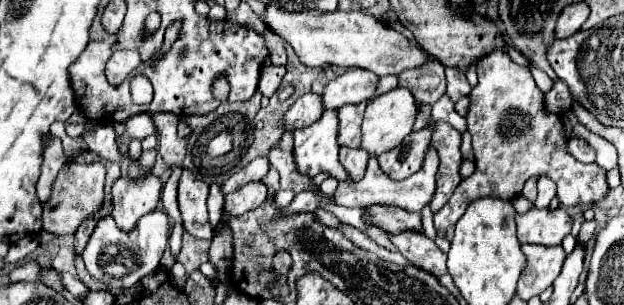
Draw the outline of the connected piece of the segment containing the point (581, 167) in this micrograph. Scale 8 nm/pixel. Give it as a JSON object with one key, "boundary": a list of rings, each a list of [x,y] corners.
{"boundary":[[[493,51],[477,63],[477,77],[479,83],[469,95],[471,107],[467,115],[467,131],[473,137],[475,173],[463,179],[445,207],[435,213],[435,229],[439,237],[451,241],[455,223],[475,199],[493,197],[509,201],[521,193],[523,183],[533,175],[547,175],[557,183],[563,207],[595,203],[607,195],[605,169],[597,163],[579,163],[565,151],[561,117],[543,111],[543,93],[535,85],[527,67],[513,63],[503,51]]]}

